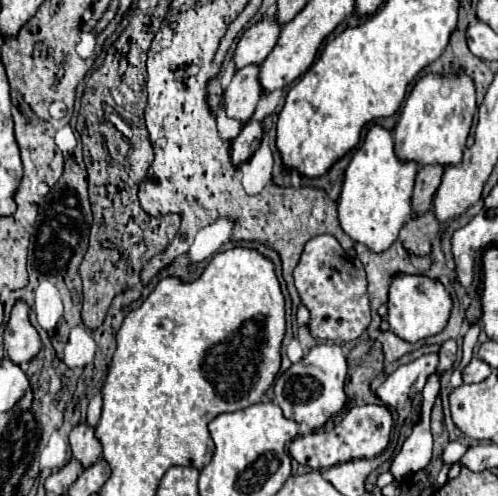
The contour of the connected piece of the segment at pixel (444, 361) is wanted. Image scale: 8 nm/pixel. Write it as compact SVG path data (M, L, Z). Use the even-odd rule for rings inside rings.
M448 339L442 347L440 347L440 365L438 365L438 375L442 377L446 371L450 371L456 363L456 353L458 353L458 347L456 347L456 341Z

